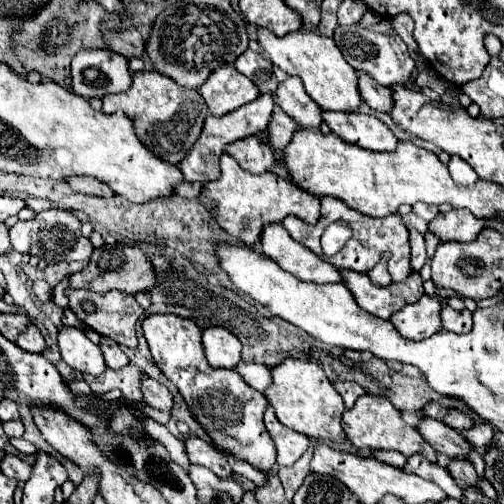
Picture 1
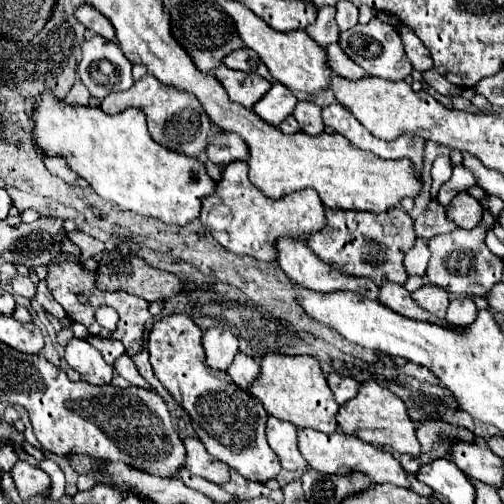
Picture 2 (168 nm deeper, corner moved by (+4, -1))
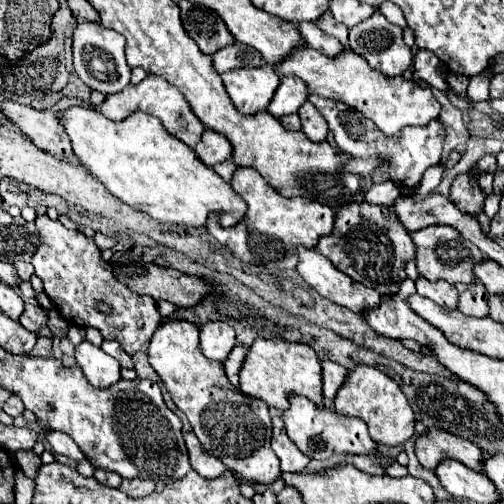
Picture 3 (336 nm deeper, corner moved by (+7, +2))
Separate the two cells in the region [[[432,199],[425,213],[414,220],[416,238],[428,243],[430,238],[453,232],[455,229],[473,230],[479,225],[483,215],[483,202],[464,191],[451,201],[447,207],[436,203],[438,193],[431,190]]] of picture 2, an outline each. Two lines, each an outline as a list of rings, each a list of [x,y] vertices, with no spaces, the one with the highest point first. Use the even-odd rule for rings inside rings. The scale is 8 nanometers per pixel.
[[[431,190],[432,199],[428,203],[425,213],[420,214],[416,220],[414,220],[414,232],[416,238],[424,240],[428,243],[430,238],[434,236],[440,236],[441,234],[447,234],[453,232],[456,229],[456,224],[447,220],[445,207],[436,203],[435,199],[438,193],[435,190]]]
[[[464,191],[445,207],[447,220],[456,224],[456,229],[473,230],[479,225],[483,215],[483,202],[478,201]]]

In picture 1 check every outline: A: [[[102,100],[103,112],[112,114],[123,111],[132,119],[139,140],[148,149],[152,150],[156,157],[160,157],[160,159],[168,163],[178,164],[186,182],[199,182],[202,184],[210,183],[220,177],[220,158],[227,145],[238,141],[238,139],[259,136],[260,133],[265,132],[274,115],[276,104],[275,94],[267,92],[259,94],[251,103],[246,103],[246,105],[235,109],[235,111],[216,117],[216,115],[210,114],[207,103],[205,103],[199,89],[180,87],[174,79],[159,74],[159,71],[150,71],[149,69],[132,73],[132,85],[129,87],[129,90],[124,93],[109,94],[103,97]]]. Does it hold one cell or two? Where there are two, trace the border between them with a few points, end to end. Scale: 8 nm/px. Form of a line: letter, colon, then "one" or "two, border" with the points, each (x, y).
A: two, border (209, 113), (204, 119), (201, 133), (178, 164)

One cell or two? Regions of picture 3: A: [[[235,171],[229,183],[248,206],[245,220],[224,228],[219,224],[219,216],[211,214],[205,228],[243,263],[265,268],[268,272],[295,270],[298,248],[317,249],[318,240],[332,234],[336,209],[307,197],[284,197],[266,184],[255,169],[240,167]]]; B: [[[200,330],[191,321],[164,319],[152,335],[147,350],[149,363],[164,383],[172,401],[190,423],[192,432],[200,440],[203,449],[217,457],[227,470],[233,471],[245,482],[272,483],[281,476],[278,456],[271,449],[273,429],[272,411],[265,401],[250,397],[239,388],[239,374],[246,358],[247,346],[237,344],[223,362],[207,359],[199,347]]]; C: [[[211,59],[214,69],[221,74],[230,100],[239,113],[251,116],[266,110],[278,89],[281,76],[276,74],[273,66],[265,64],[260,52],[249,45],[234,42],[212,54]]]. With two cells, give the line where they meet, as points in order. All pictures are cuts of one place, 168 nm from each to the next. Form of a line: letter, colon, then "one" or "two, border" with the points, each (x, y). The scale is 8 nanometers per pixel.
A: one
B: two, border (222, 362), (225, 376), (233, 386), (238, 386)
C: two, border (265, 64), (256, 67), (234, 68), (226, 70), (221, 74)

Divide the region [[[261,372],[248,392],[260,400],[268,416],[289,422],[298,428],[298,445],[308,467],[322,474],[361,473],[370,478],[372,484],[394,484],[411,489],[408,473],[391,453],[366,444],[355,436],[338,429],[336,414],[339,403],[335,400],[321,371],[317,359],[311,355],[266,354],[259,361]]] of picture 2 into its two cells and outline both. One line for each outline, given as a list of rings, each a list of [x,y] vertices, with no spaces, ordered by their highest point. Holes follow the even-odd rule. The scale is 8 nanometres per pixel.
[[[266,354],[259,363],[260,376],[249,387],[248,392],[260,400],[268,416],[289,422],[298,430],[313,428],[327,434],[339,430],[336,419],[339,403],[335,400],[326,375],[321,371],[319,362],[314,356]]]
[[[304,428],[298,431],[298,445],[303,459],[308,467],[322,474],[361,473],[370,478],[372,484],[394,484],[402,488],[411,489],[408,473],[403,470],[401,463],[391,453],[383,449],[366,444],[355,436],[349,436],[338,430],[332,434],[319,432],[313,428]]]

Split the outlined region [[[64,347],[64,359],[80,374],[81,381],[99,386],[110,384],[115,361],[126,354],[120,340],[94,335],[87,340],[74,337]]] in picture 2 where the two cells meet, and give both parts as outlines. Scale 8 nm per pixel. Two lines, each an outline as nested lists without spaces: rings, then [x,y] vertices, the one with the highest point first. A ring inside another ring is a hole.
[[[91,335],[87,338],[87,342],[94,348],[97,348],[101,352],[105,362],[110,365],[114,365],[115,361],[123,356],[125,348],[120,340],[114,338],[101,338],[98,336]]]
[[[73,338],[65,347],[64,359],[73,370],[76,370],[81,381],[92,385],[107,385],[114,377],[114,365],[107,364],[97,348],[84,339]]]

